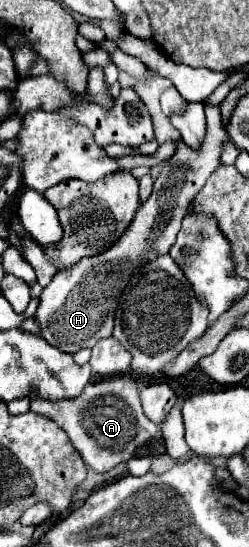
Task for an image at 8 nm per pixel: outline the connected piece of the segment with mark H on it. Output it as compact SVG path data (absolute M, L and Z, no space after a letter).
M206 106L204 112L208 124L206 140L200 152L194 152L184 142L180 142L176 154L164 164L160 176L156 178L150 198L140 204L132 224L112 244L112 248L92 258L82 258L74 266L60 270L42 290L36 318L42 326L44 340L52 342L52 346L56 346L58 350L74 354L82 348L92 348L102 338L112 336L116 306L132 274L140 272L144 264L150 264L158 256L170 252L172 242L180 232L182 218L190 210L192 198L204 188L208 176L220 166L220 148L228 140L228 134L220 124L220 110L216 106Z

